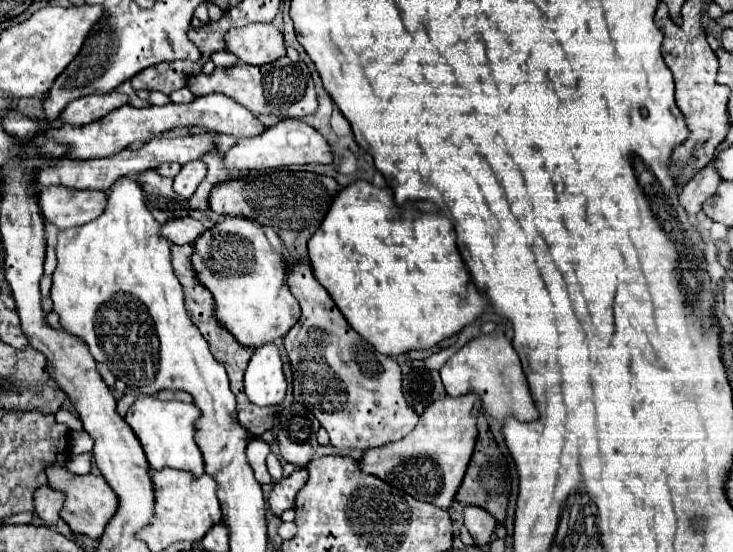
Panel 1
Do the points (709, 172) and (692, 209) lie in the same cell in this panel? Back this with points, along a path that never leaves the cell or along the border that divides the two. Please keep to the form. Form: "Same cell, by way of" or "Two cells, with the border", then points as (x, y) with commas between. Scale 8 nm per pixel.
Same cell, by way of (698, 191)

